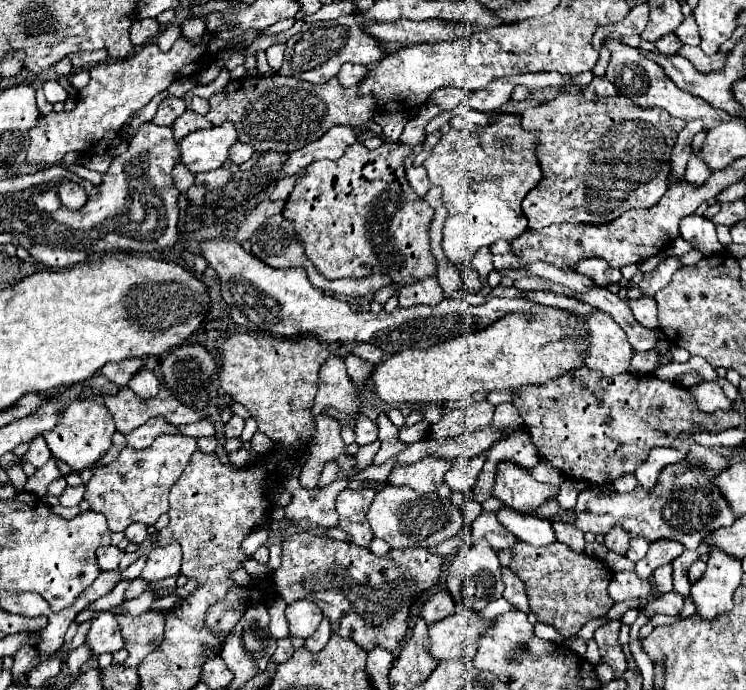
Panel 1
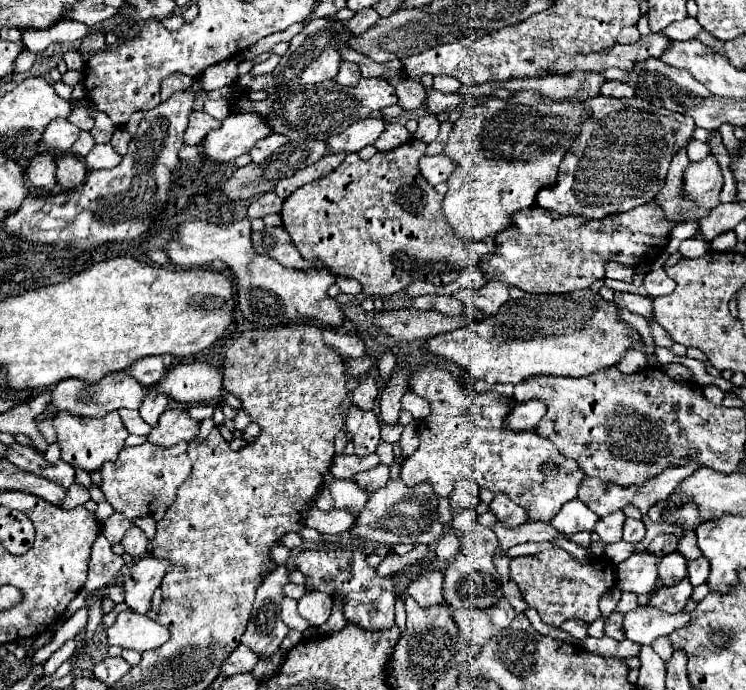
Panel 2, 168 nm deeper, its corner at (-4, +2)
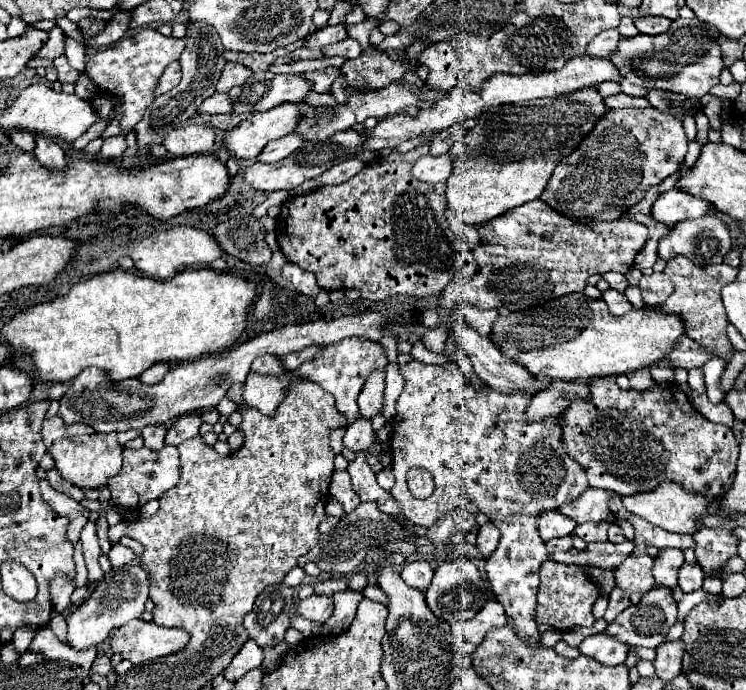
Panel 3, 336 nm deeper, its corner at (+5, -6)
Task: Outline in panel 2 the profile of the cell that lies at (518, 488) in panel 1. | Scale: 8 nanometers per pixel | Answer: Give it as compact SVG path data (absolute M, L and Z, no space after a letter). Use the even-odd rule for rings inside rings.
M498 493L494 495L494 501L490 503L490 511L496 515L496 519L500 523L504 523L506 527L518 527L522 523L526 523L526 511L518 505L514 505L510 501L510 497L506 493Z

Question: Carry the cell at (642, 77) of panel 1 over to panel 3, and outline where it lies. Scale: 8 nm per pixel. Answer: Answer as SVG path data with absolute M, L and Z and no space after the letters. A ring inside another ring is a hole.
M647 89L645 99L651 103L651 107L665 111L679 121L685 121L687 115L695 117L697 113L703 111L703 105L699 103L697 97L673 93L673 91L665 91L665 89Z

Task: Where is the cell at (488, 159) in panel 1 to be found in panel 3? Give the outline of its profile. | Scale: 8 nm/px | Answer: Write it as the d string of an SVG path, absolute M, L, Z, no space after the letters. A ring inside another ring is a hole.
M585 87L573 93L565 93L561 97L533 99L517 105L499 105L497 109L489 109L489 113L479 115L477 125L469 129L449 149L449 157L453 159L453 173L447 181L447 193L445 193L447 207L463 223L477 227L501 213L507 213L513 207L539 199L561 157L569 155L583 141L583 137L595 127L597 119L605 115L605 111L607 107L603 105L603 99L597 93L597 89Z

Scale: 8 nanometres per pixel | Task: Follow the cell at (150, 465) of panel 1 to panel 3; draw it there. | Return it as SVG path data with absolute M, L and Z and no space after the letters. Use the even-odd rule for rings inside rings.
M165 445L159 451L153 451L153 449L147 449L147 447L137 449L137 451L125 449L123 451L123 467L121 467L119 475L111 477L105 487L111 491L109 503L113 503L115 507L141 509L147 501L159 499L163 493L173 489L173 485L177 485L179 477L181 477L181 469L179 469L177 447Z

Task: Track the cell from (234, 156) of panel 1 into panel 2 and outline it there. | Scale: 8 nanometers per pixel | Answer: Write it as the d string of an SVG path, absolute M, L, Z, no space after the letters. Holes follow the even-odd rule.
M272 133L272 135L260 139L260 141L254 145L254 149L250 151L252 161L254 161L254 163L266 161L266 159L268 159L280 145L284 145L284 143L288 143L288 139L286 139L284 135L278 135L278 133Z

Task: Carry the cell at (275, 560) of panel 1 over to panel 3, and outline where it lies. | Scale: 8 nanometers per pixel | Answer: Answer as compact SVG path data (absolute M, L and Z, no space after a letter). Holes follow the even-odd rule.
M283 583L269 585L263 593L257 595L253 611L245 615L245 629L249 639L259 647L273 647L283 641L283 635L289 627L289 613L293 611L295 591Z

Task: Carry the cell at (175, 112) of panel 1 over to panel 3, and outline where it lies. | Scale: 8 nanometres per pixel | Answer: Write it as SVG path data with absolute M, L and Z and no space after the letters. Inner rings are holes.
M179 63L169 65L169 67L163 71L163 75L159 77L159 81L157 81L155 95L161 95L161 93L173 89L173 87L179 83L179 79L181 79L181 67L179 67Z

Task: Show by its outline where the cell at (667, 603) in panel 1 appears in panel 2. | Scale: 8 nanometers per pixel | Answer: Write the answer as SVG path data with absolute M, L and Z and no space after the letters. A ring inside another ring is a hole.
M636 607L624 617L624 637L640 645L652 645L656 637L670 635L690 623L688 619L690 617L684 611L678 615L668 615L654 607Z

